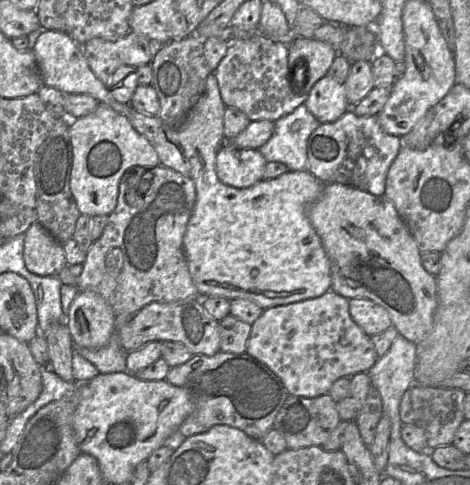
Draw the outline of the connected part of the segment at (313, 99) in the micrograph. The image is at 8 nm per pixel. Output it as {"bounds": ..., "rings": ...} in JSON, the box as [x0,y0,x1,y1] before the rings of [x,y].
{"bounds":[304,75,350,124],"rings":[[[328,75],[313,86],[304,104],[320,124],[335,122],[350,109],[345,85]]]}

